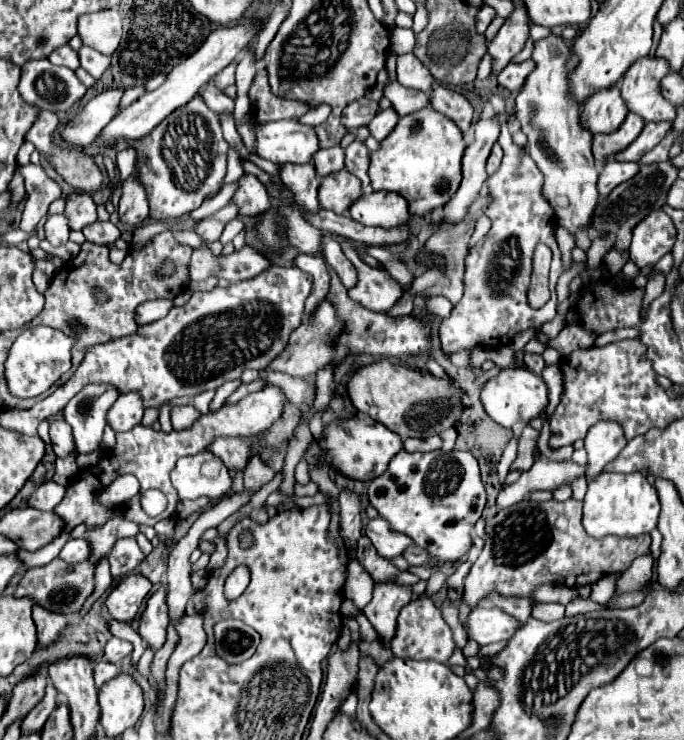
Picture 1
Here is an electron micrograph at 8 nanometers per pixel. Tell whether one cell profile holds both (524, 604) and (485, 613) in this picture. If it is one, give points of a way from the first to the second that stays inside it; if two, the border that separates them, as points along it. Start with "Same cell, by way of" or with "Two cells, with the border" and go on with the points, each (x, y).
Two cells, with the border (503, 607), (506, 613), (509, 613), (511, 616), (514, 616), (515, 620), (520, 620), (523, 624)

